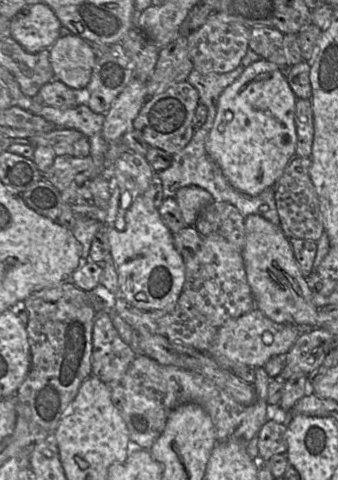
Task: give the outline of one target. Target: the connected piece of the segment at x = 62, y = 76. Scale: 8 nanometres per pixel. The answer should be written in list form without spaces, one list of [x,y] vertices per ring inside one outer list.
[[[76,35],[60,36],[49,48],[55,79],[77,91],[90,82],[96,60],[88,42]]]

